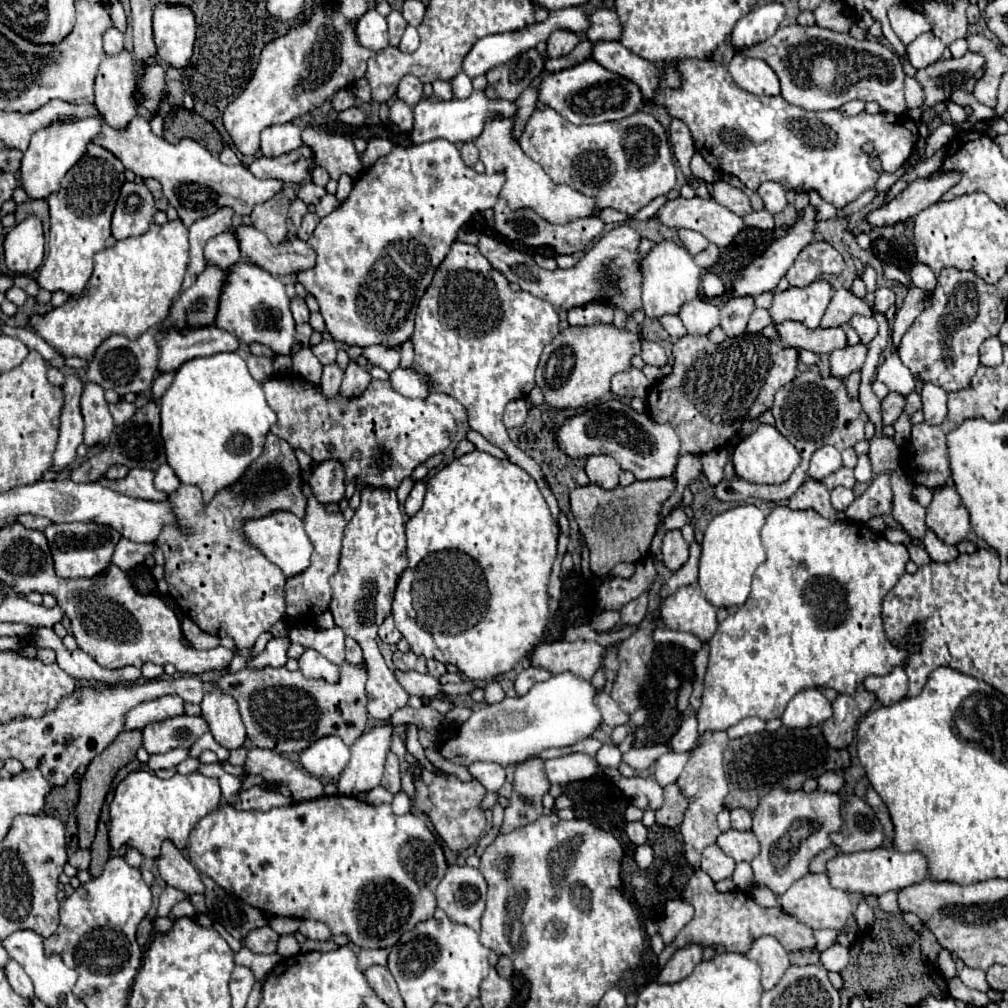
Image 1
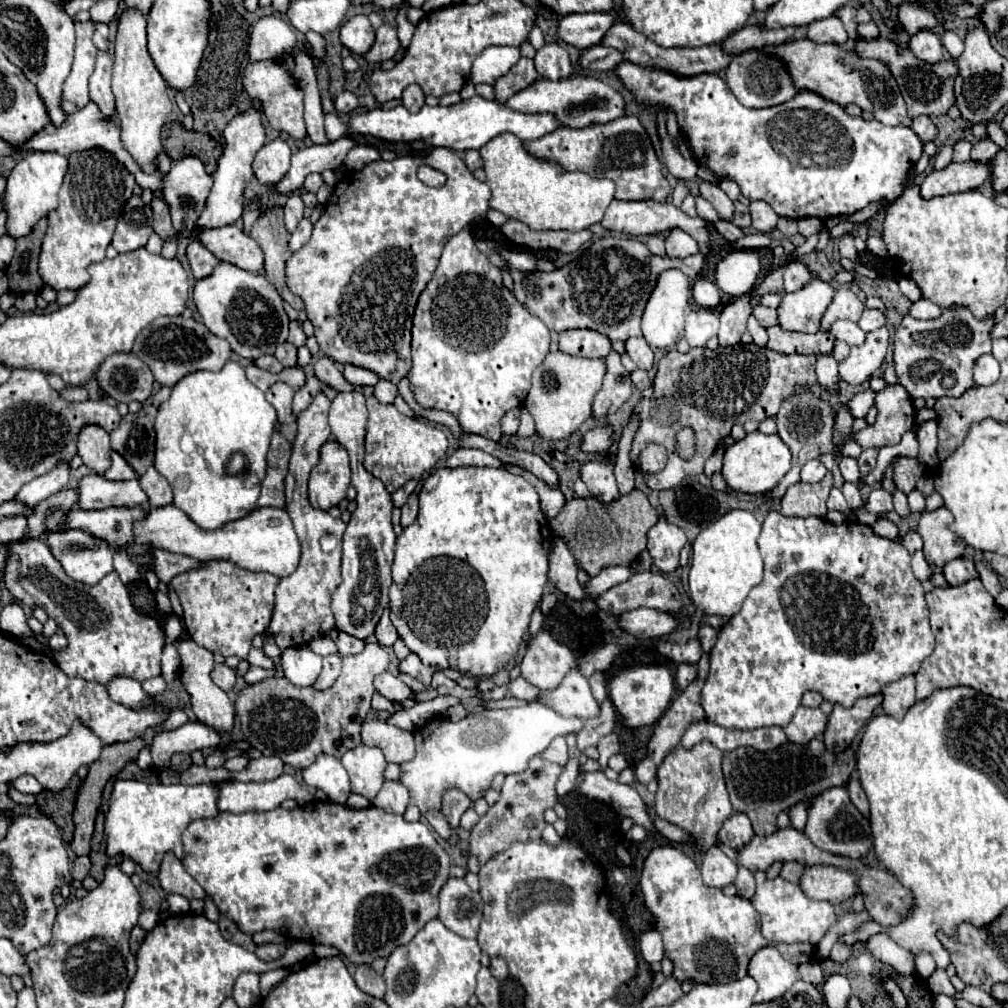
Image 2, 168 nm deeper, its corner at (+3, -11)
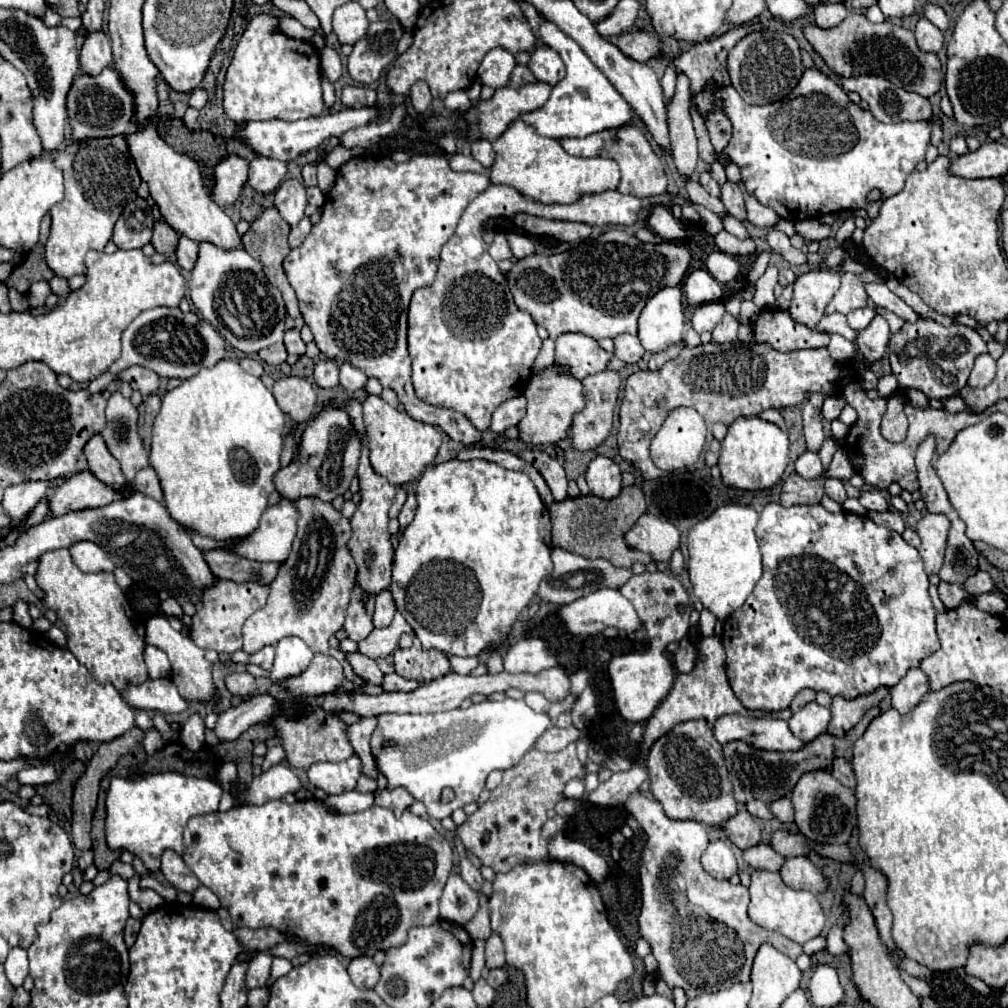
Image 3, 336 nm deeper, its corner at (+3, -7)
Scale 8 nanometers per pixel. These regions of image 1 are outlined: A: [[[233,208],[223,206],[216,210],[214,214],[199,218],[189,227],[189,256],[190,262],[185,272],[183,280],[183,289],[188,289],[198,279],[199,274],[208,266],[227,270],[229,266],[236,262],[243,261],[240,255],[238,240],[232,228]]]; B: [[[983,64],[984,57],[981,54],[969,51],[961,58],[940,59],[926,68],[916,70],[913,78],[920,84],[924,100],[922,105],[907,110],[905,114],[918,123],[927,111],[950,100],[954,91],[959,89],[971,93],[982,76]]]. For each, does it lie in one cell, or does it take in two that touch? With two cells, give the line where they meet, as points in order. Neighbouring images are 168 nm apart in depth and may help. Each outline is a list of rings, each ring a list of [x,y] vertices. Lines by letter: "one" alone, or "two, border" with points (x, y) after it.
A: two, border (232, 229), (225, 229), (211, 236), (205, 242), (203, 258), (206, 267)
B: one

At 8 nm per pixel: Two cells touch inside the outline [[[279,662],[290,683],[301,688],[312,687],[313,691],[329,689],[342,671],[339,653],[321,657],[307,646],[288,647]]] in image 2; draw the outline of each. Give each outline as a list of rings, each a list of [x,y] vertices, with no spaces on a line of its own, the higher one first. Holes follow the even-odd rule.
[[[307,646],[288,647],[279,662],[284,677],[296,687],[312,687],[322,671],[322,657]]]
[[[339,653],[330,654],[326,657],[322,657],[322,671],[320,671],[319,677],[317,677],[313,691],[327,690],[335,683],[335,680],[339,678],[339,674],[342,671],[342,658]]]

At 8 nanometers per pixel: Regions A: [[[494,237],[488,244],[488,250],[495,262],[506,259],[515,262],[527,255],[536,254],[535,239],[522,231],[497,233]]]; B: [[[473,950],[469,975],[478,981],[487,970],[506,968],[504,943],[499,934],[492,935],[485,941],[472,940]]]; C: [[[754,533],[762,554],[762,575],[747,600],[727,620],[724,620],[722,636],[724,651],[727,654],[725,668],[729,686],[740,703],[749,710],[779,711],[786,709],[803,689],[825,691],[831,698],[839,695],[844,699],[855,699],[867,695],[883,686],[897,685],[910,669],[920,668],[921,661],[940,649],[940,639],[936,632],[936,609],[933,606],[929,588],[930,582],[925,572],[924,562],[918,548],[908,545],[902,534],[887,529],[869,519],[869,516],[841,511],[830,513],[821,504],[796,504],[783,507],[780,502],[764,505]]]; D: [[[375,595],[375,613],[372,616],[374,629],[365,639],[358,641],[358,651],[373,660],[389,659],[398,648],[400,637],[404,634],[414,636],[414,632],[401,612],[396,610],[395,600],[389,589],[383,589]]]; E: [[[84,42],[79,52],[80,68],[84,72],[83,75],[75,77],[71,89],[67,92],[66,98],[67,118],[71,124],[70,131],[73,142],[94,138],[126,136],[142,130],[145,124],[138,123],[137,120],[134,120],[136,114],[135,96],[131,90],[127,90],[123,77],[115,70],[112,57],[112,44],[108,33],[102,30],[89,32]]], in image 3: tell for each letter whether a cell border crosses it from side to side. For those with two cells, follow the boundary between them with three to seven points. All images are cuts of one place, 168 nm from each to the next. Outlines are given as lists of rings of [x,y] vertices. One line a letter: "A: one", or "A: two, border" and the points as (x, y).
A: two, border (503, 233), (510, 253), (516, 259)
B: two, border (486, 940), (483, 949), (486, 968)
C: one
D: two, border (396, 610), (387, 626), (374, 628)
E: two, border (113, 66), (106, 66), (96, 74), (84, 72)

